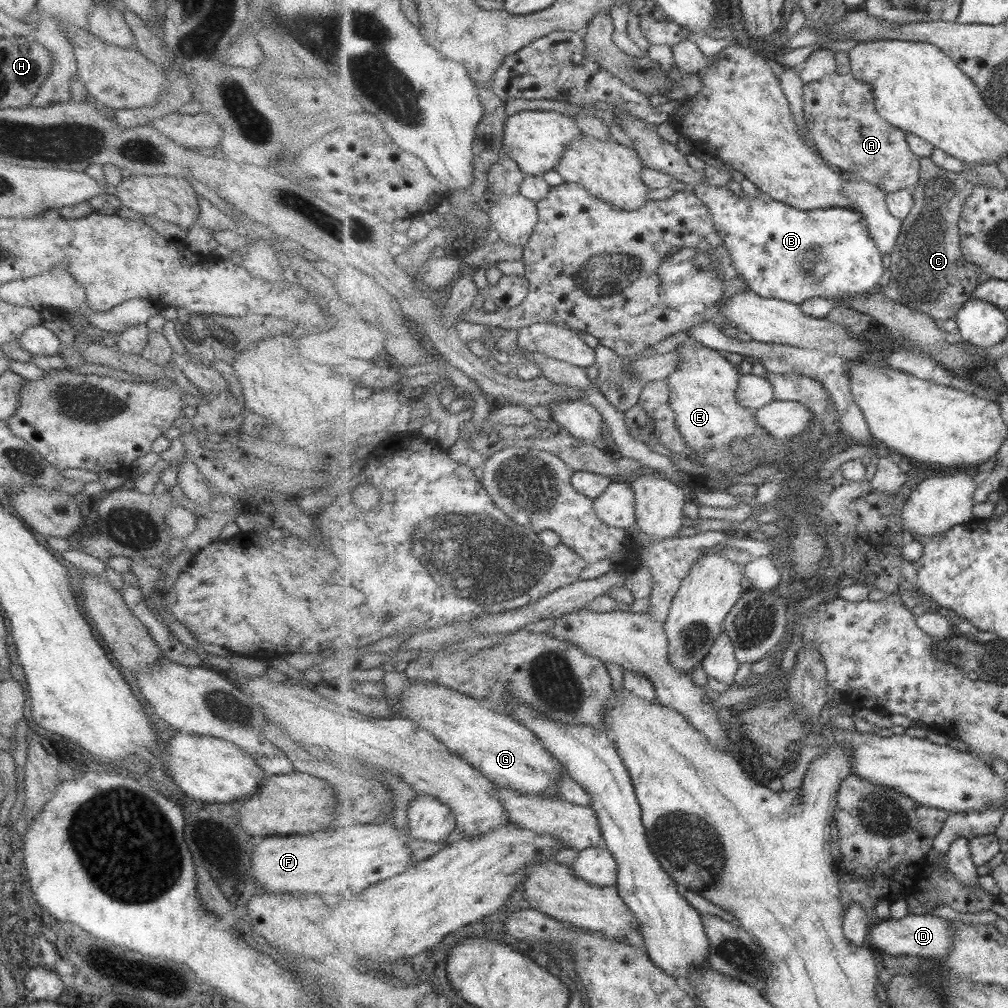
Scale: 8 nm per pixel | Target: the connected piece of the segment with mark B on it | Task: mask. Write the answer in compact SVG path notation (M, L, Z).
M705 184L698 186L695 192L709 206L717 230L739 269L740 277L759 296L800 305L813 297L823 297L841 306L851 295L880 290L879 280L885 272L883 254L871 236L868 220L857 210L835 207L805 211L773 198L761 200L746 196L731 184Z

